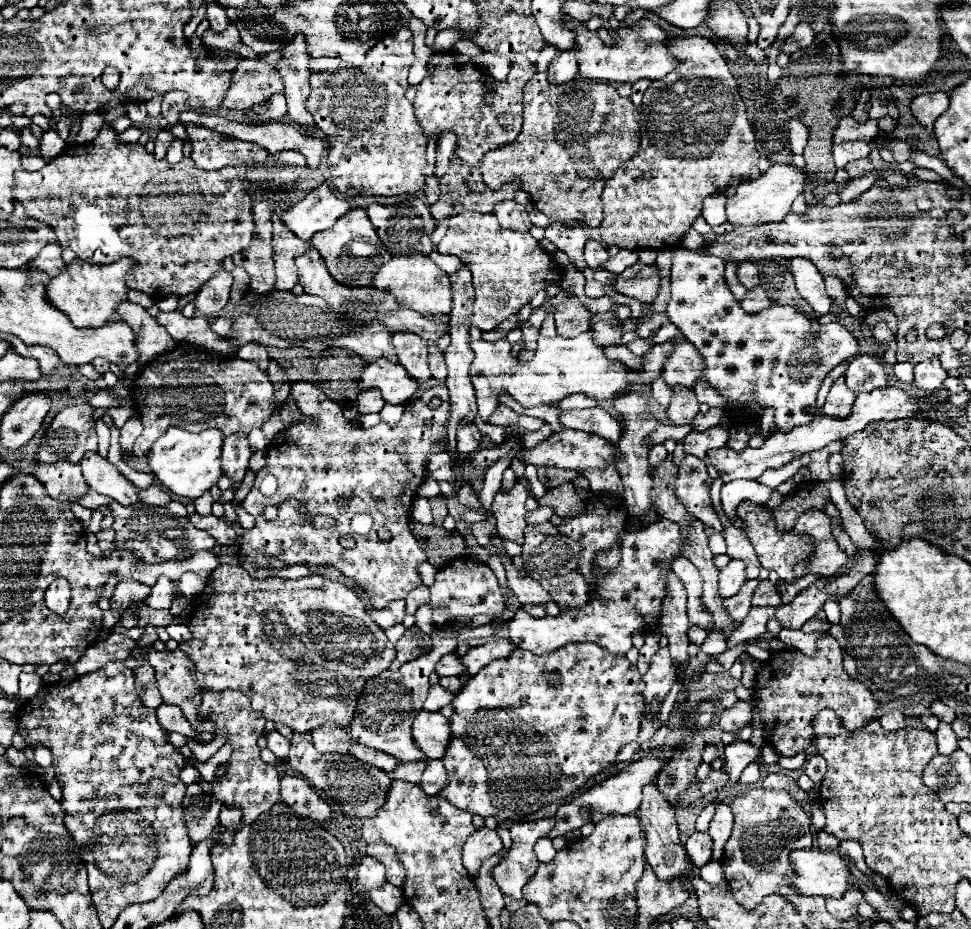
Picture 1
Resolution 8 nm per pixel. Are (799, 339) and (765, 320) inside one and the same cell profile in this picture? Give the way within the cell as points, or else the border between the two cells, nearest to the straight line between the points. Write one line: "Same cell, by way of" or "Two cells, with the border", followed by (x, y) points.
Same cell, by way of (789, 339)

